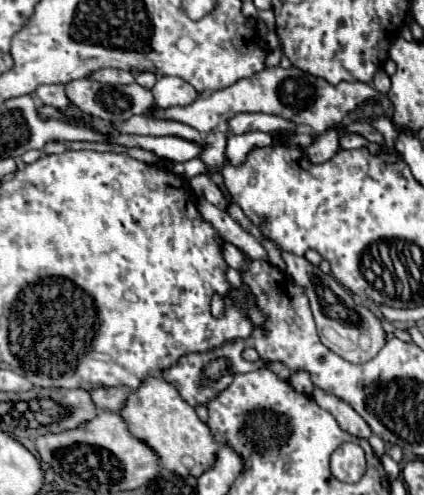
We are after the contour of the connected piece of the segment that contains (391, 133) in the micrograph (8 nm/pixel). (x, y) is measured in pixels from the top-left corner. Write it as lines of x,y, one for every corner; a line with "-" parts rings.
375,117
375,119
371,121
371,125
385,137
385,147
393,147
393,145
395,145
397,129
395,129
395,125
391,123
391,119
387,119
387,117

